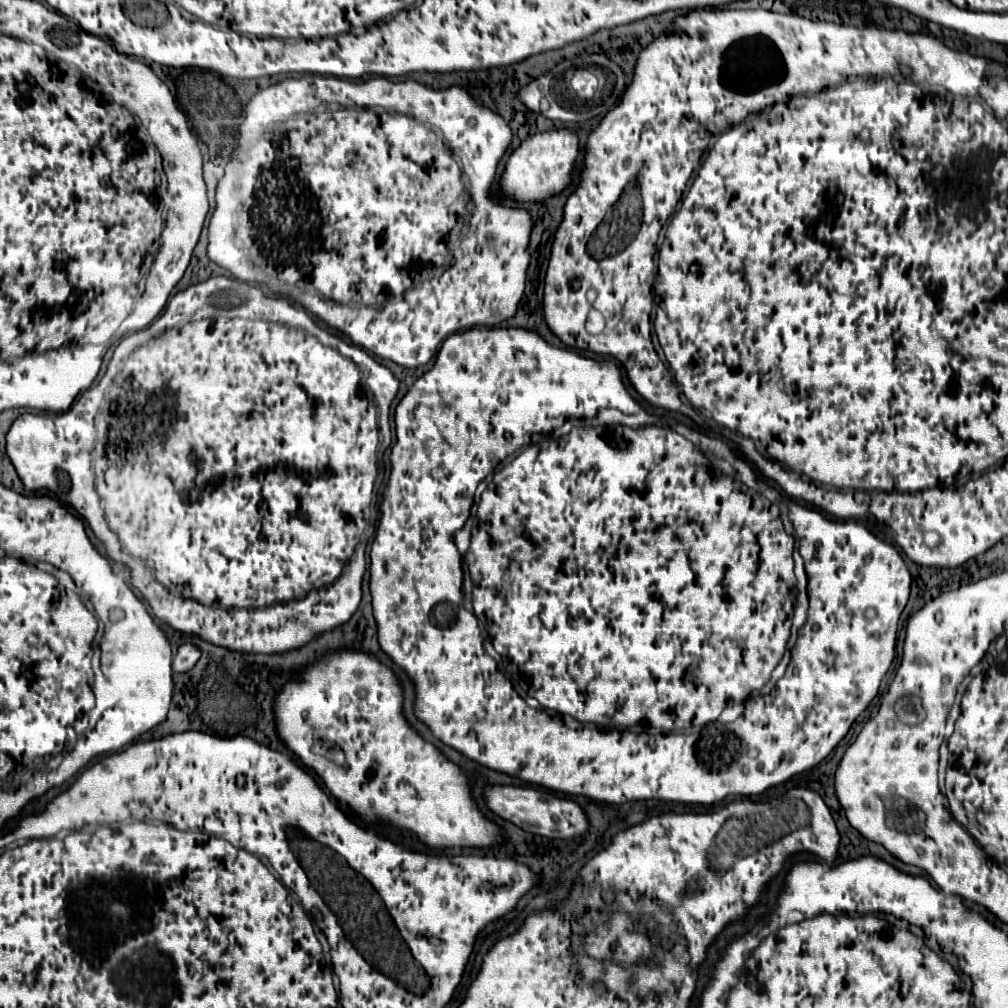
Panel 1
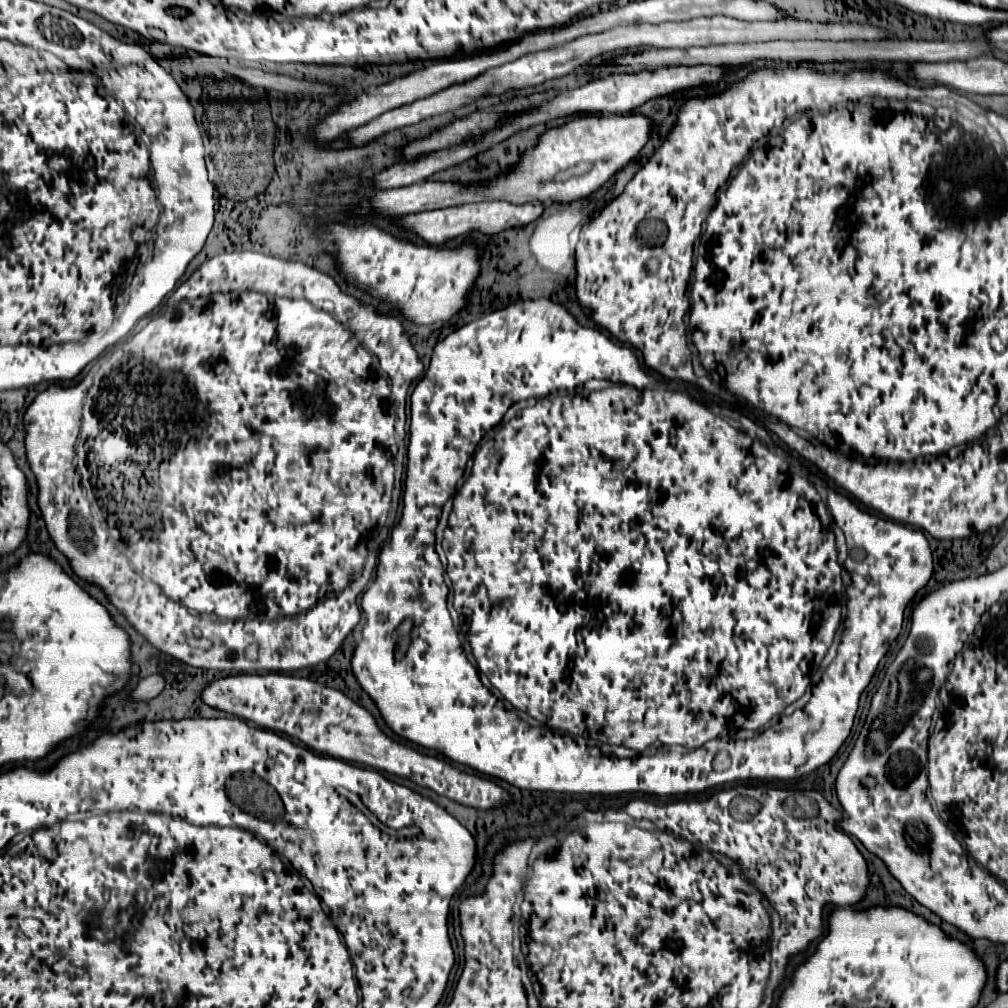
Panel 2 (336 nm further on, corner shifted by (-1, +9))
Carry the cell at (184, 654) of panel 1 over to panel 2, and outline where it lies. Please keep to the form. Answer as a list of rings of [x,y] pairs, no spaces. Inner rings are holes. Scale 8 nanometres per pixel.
[[[154,674],[154,676],[148,676],[144,680],[138,682],[138,686],[130,692],[130,700],[132,702],[146,702],[146,700],[152,700],[156,698],[164,688],[164,678]]]

